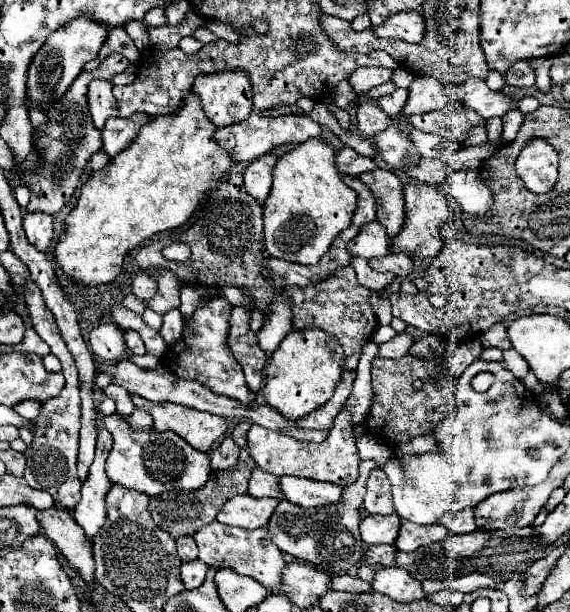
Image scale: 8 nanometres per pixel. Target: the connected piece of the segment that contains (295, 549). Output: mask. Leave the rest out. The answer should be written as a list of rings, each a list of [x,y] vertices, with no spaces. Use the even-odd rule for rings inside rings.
[[[375,461],[359,463],[359,481],[355,481],[343,489],[343,501],[339,505],[307,509],[307,507],[299,507],[295,503],[291,503],[287,499],[279,501],[279,505],[267,525],[271,541],[283,553],[289,553],[307,563],[313,563],[331,575],[347,573],[353,565],[357,565],[363,559],[363,541],[359,535],[359,521],[361,521],[359,507],[361,507],[363,495],[365,495],[365,481],[373,467],[377,467]]]

